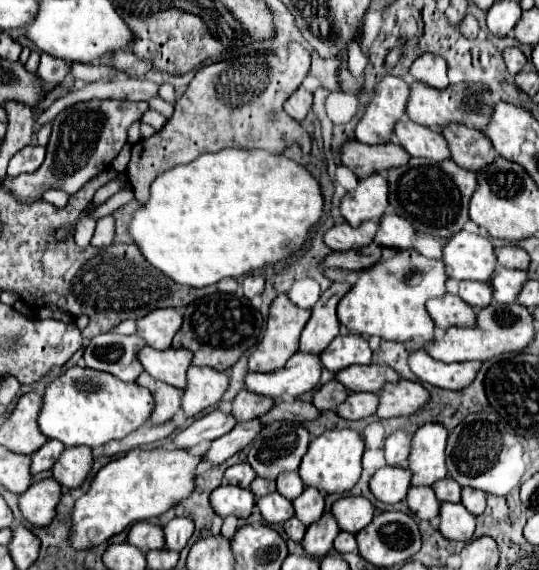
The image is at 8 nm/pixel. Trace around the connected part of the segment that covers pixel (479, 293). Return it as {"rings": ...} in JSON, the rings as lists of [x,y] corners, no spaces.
{"rings":[[[460,283],[458,295],[474,309],[482,309],[492,301],[490,283]]]}

